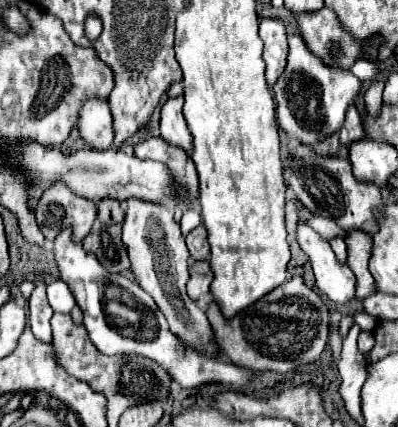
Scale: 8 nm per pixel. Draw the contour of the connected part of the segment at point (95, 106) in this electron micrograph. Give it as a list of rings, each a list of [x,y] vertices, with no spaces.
[[[99,99],[85,101],[77,127],[81,131],[81,137],[87,143],[91,143],[91,147],[107,149],[113,143],[113,129],[111,129],[107,101],[99,101]]]

